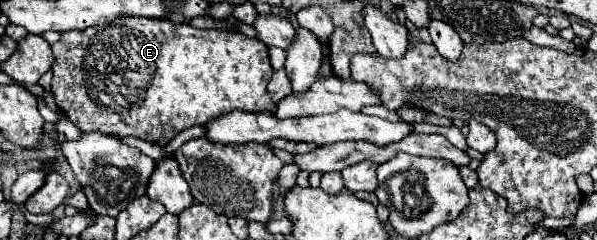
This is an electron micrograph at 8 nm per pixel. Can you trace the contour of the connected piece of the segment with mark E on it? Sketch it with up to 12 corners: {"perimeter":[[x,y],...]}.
{"perimeter":[[145,17],[65,31],[51,91],[85,133],[165,145],[273,113],[267,47]]}

